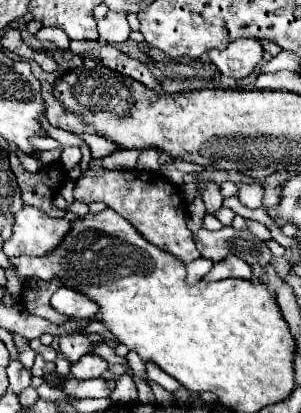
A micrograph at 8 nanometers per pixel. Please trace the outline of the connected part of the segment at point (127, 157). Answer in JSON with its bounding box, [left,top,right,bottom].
[90,151,138,169]

